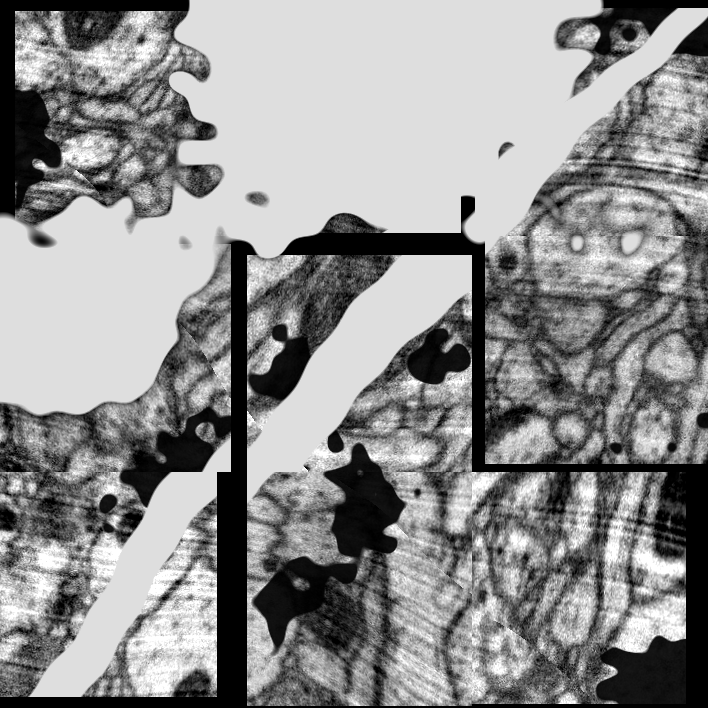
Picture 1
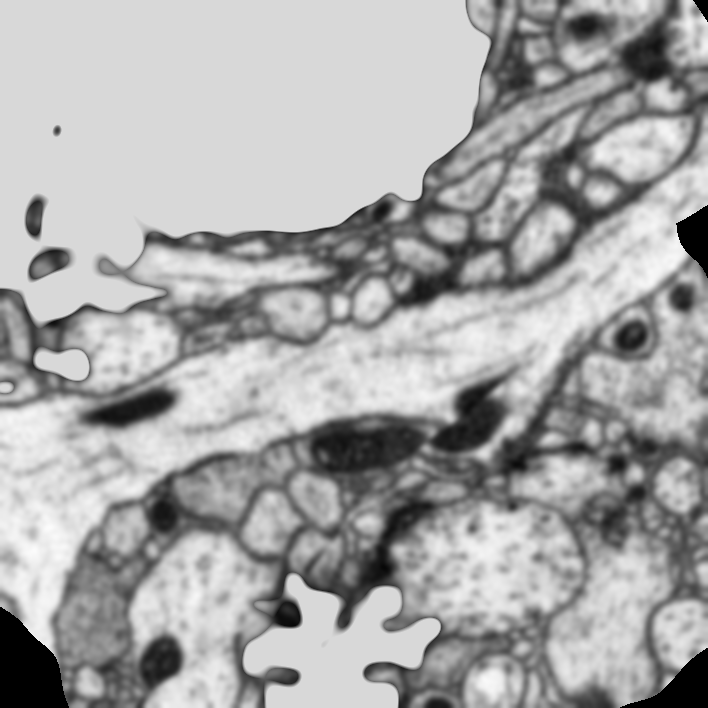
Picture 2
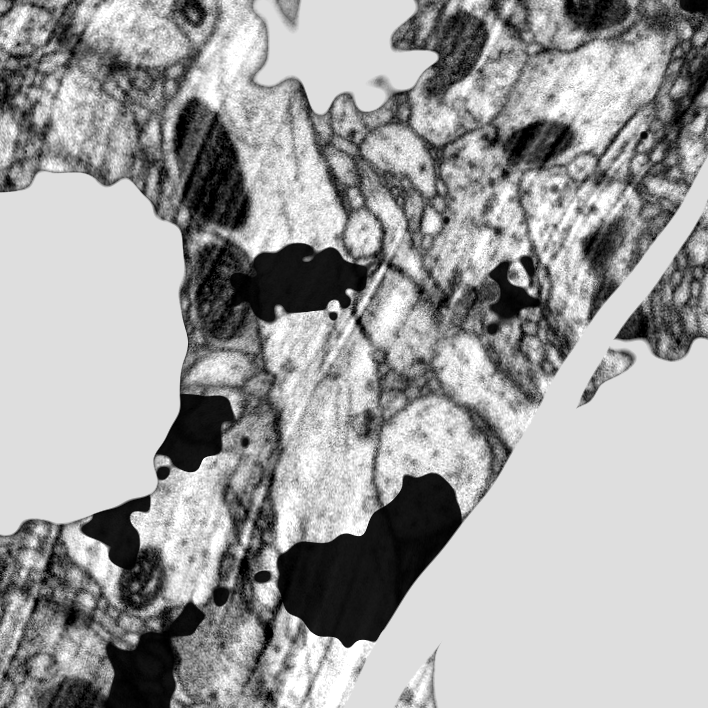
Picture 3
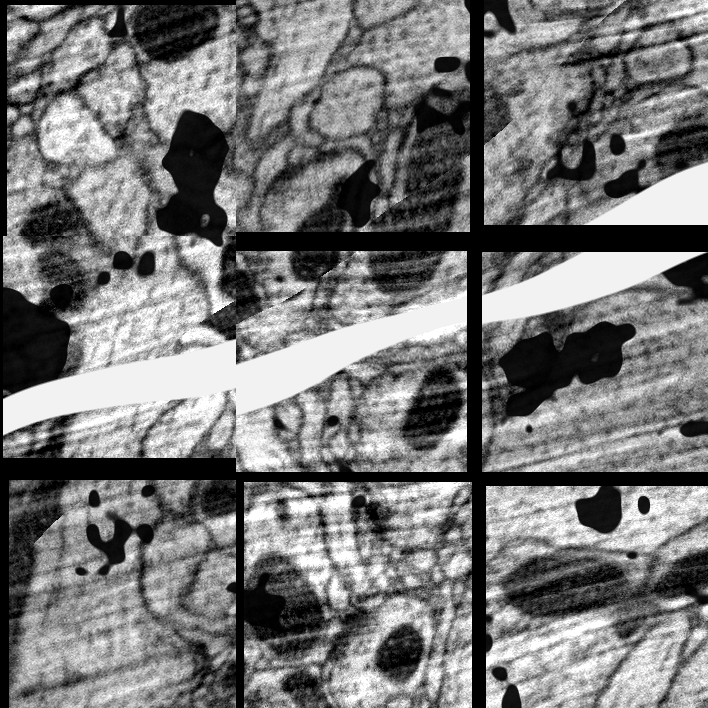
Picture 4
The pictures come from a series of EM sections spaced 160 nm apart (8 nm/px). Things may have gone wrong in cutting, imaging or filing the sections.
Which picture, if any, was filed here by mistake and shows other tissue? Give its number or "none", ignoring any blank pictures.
4

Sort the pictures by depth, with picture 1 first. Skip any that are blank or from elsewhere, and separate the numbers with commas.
1, 2, 3

